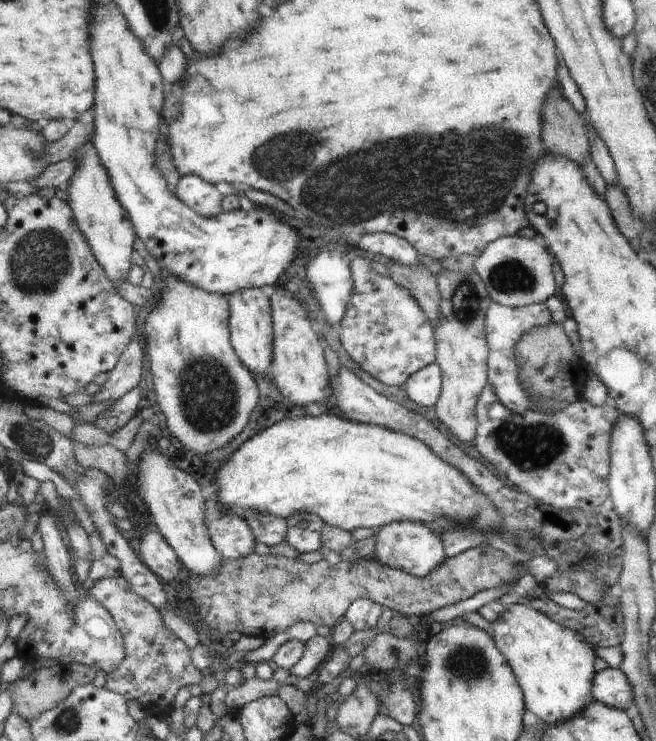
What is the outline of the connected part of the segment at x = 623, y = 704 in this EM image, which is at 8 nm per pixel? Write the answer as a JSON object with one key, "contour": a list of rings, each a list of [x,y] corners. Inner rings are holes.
{"contour":[[[606,667],[595,674],[591,680],[591,698],[605,706],[622,711],[633,704],[631,686],[621,670]]]}

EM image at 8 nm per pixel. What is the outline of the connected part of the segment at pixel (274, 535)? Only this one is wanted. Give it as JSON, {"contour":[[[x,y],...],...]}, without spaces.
{"contour":[[[263,512],[248,513],[244,519],[251,527],[257,542],[262,542],[268,547],[285,542],[289,527],[287,519],[275,516],[275,514],[263,514]]]}

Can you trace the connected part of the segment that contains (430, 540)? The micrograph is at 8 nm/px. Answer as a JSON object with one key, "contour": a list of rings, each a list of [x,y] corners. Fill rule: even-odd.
{"contour":[[[420,522],[391,523],[376,531],[375,559],[394,569],[401,569],[416,577],[425,577],[447,560],[445,542],[429,526]]]}

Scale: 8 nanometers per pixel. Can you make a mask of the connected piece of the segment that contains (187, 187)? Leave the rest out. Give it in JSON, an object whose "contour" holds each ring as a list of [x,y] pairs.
{"contour":[[[189,174],[181,177],[176,195],[189,208],[194,208],[197,214],[205,218],[215,218],[224,212],[222,192],[219,192],[217,185],[205,182],[201,176]]]}

